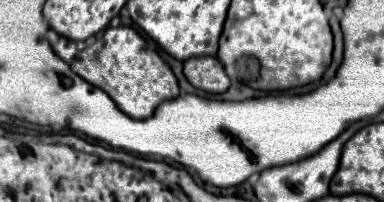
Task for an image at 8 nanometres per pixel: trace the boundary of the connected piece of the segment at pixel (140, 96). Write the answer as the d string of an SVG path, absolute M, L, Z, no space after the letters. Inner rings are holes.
M130 26L108 28L102 36L88 40L88 42L86 42L86 48L76 54L76 58L72 60L70 66L72 66L72 70L74 70L78 76L82 76L86 82L90 82L92 86L104 90L104 92L116 102L116 106L118 106L124 114L128 114L128 116L132 116L132 118L138 118L138 120L148 118L160 102L178 96L178 80L176 80L174 72L170 70L170 66L158 56L156 50L148 48L148 46L146 46L146 40L144 40L134 28L130 28Z

